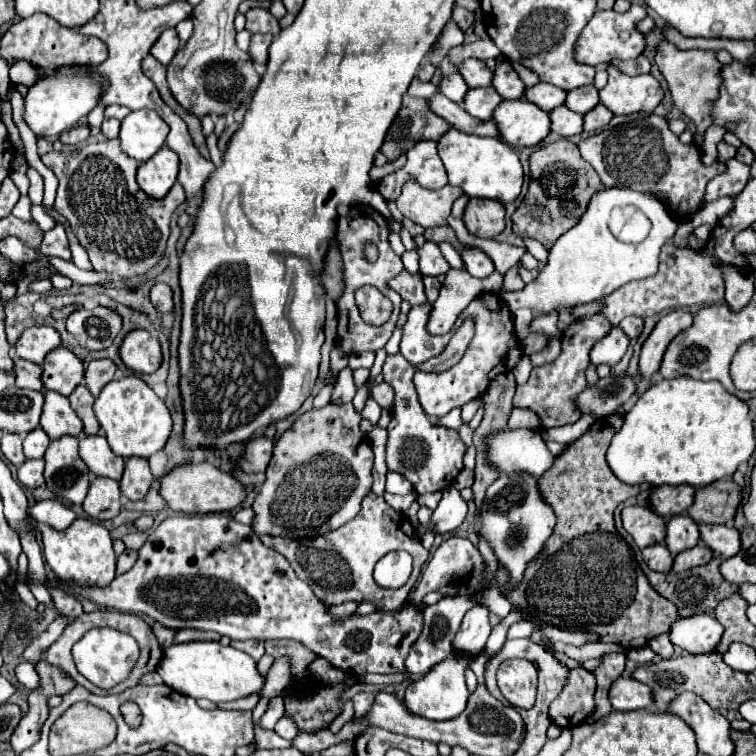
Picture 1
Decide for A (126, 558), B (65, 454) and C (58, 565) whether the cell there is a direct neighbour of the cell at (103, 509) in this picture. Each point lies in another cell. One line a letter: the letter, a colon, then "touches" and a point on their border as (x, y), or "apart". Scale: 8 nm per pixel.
A: apart
B: touches (86, 494)
C: touches (96, 521)

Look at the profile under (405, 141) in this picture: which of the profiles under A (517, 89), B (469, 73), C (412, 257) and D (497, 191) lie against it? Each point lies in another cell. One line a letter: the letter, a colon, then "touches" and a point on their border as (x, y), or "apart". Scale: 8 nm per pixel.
A: apart
B: apart
C: apart
D: touches (444, 134)

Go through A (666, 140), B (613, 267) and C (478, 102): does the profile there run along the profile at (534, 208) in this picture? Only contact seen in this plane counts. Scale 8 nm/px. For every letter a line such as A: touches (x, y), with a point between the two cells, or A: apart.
A: touches (591, 166)
B: touches (579, 219)
C: apart

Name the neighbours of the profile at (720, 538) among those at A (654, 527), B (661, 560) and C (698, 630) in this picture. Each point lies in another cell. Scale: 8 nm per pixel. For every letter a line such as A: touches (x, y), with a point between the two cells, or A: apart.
A: apart
B: apart
C: apart

